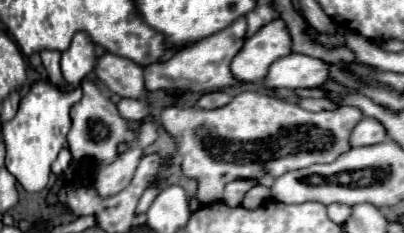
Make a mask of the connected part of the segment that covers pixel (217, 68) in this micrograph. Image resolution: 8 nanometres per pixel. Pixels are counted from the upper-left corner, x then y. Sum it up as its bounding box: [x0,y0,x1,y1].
[144,18,246,92]

